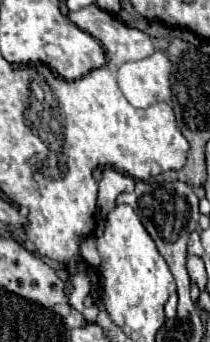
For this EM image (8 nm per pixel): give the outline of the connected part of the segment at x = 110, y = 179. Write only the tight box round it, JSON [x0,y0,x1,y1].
[97,168,135,214]

